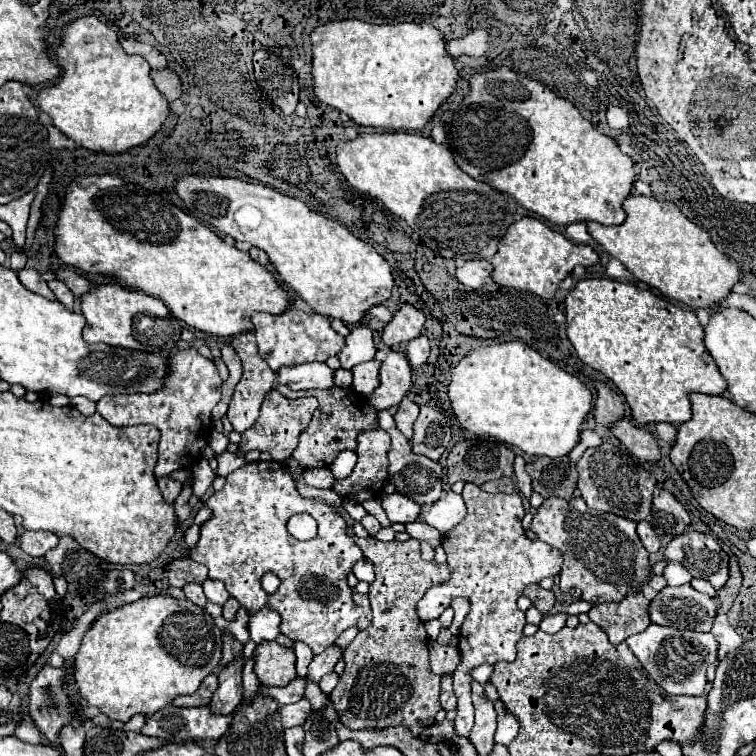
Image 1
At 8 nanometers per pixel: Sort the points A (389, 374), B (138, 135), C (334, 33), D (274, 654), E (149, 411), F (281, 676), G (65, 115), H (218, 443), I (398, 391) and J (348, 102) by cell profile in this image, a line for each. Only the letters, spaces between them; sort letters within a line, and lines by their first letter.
A I
B G
C J
D F
E
H

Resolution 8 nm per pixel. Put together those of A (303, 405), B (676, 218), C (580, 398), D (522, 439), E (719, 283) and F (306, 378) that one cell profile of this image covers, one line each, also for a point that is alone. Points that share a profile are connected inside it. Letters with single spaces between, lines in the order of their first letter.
A
B E
C D
F

